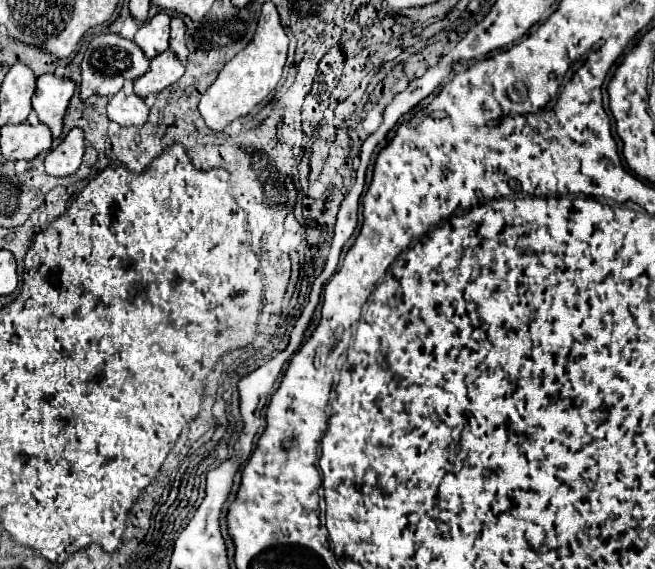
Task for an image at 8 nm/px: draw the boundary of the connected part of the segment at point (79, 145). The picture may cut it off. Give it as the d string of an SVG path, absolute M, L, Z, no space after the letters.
M72 129L62 143L52 149L46 159L44 159L44 167L48 175L54 177L66 177L78 171L80 163L82 163L82 155L84 155L84 133L82 129Z

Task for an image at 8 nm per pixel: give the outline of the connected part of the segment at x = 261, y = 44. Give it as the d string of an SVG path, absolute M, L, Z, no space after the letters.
M266 3L262 7L254 39L246 45L246 49L242 49L234 59L230 59L224 65L216 81L202 95L198 109L206 125L214 131L224 131L234 119L248 115L278 85L286 63L286 55L288 55L288 37L280 23L280 15L274 3Z

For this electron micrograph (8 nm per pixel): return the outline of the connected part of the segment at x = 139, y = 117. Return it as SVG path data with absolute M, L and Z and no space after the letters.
M124 91L116 93L108 103L108 119L116 121L120 127L144 125L148 117L148 107L138 95L126 95Z

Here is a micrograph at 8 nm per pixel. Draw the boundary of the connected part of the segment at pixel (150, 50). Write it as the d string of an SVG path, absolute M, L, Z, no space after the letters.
M158 13L138 29L134 43L144 51L148 59L154 59L156 55L168 49L168 35L170 35L170 17L166 13Z

